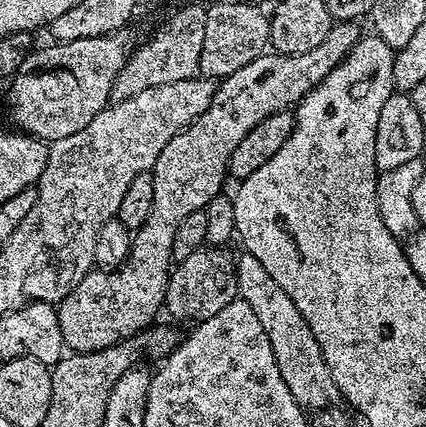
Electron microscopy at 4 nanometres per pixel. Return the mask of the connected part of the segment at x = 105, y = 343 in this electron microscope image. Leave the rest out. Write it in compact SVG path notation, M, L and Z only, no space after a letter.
M341 20L332 23L329 38L317 46L317 50L308 50L306 54L296 56L281 56L264 54L259 56L249 66L241 66L237 74L229 74L218 81L213 102L188 128L180 132L161 150L161 158L157 158L151 172L153 178L153 210L149 210L149 218L140 228L134 229L131 237L131 248L124 263L114 270L92 270L81 278L80 284L57 304L59 314L59 330L64 345L72 353L96 352L109 346L128 340L142 332L156 319L158 312L164 307L163 299L167 293L167 283L171 277L173 261L173 234L177 234L177 226L189 218L189 214L201 212L212 198L224 191L223 179L228 179L227 167L233 158L233 150L237 150L237 142L245 139L245 134L257 126L257 122L265 122L269 114L286 112L292 106L311 93L344 58L349 50L359 41L361 29L358 23Z

